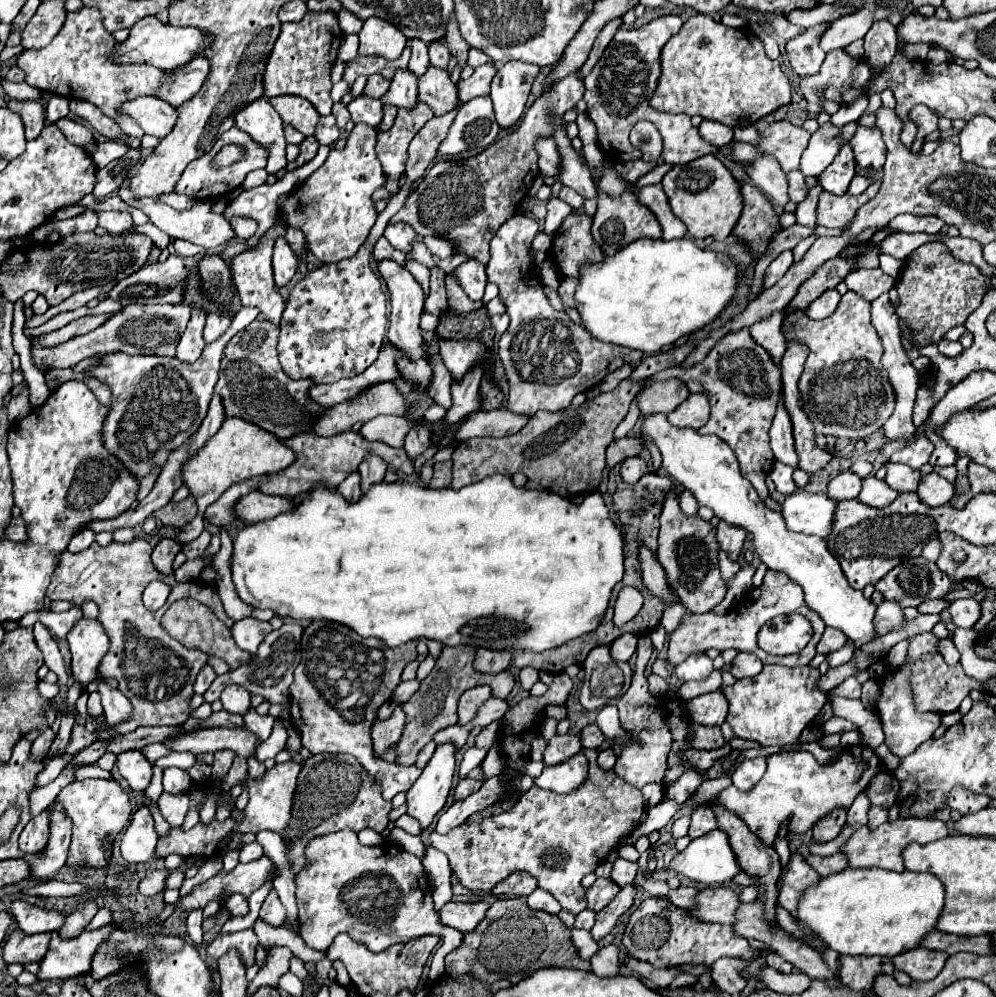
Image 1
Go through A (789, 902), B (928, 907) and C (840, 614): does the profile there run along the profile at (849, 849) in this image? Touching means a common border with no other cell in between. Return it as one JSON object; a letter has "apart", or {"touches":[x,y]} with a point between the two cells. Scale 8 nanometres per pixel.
{"A":"apart","B":{"touches":[876,867]},"C":"apart"}

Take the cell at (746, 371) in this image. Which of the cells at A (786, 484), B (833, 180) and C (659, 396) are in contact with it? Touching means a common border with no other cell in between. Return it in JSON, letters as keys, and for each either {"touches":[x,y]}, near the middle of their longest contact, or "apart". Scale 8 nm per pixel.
{"A":{"touches":[771,468]},"B":"apart","C":{"touches":[673,378]}}

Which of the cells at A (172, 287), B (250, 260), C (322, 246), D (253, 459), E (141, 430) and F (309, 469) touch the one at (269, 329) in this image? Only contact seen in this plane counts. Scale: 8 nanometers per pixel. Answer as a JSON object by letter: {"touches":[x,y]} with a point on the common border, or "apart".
{"A":"apart","B":{"touches":[272,321]},"C":"apart","D":{"touches":[255,424]},"E":{"touches":[223,352]},"F":{"touches":[296,434]}}

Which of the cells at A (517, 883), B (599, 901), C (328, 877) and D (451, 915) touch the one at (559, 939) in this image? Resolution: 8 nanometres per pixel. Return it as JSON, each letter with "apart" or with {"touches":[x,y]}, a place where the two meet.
{"A":{"touches":[513,895]},"B":"apart","C":{"touches":[450,952]},"D":{"touches":[479,922]}}

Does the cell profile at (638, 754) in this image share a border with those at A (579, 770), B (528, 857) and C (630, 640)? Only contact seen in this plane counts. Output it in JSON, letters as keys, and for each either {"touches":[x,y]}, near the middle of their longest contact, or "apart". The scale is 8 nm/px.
{"A":"apart","B":{"touches":[625,780]},"C":{"touches":[636,644]}}

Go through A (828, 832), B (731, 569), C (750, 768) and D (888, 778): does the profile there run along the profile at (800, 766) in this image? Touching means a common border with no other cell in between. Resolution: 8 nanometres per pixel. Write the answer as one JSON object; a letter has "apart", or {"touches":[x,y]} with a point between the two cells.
{"A":{"touches":[828,813]},"B":"apart","C":{"touches":[756,783]},"D":{"touches":[872,778]}}

